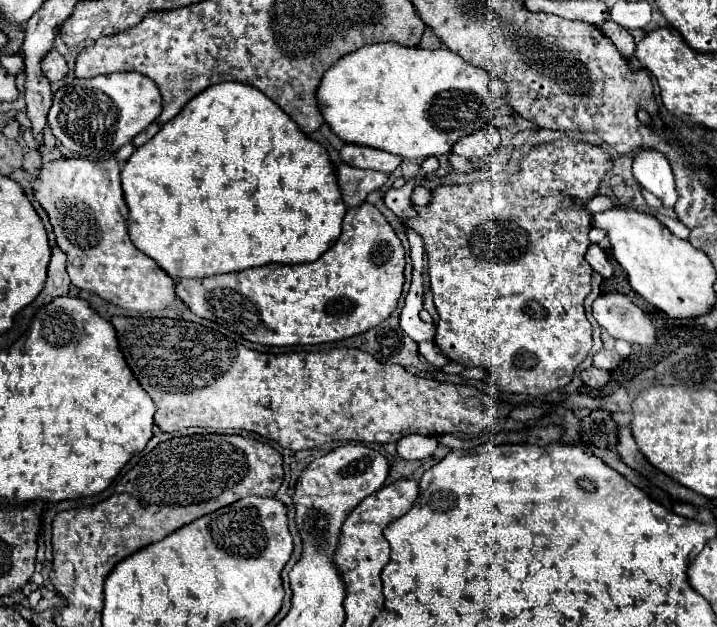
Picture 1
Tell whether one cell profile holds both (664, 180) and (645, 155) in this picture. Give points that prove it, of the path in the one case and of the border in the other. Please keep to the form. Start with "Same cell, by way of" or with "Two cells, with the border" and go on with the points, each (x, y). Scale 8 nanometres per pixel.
Same cell, by way of (661, 165)

